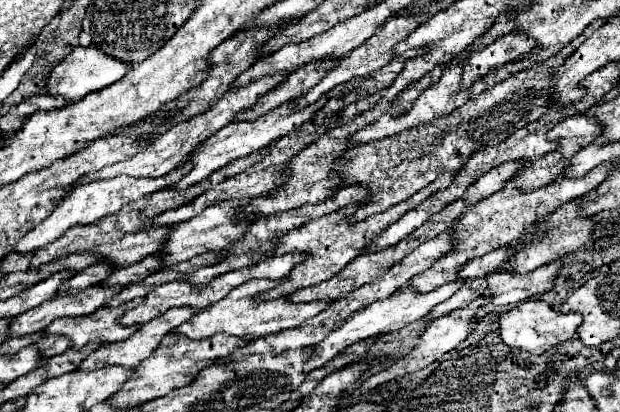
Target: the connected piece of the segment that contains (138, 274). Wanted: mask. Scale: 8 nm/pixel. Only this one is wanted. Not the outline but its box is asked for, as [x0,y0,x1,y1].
[99,254,161,286]

